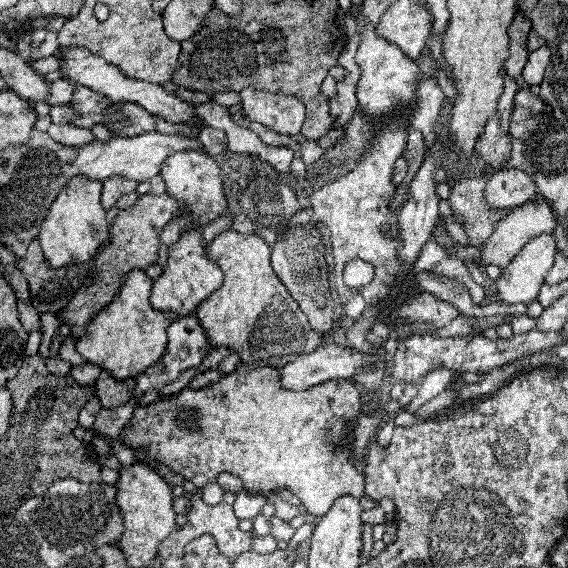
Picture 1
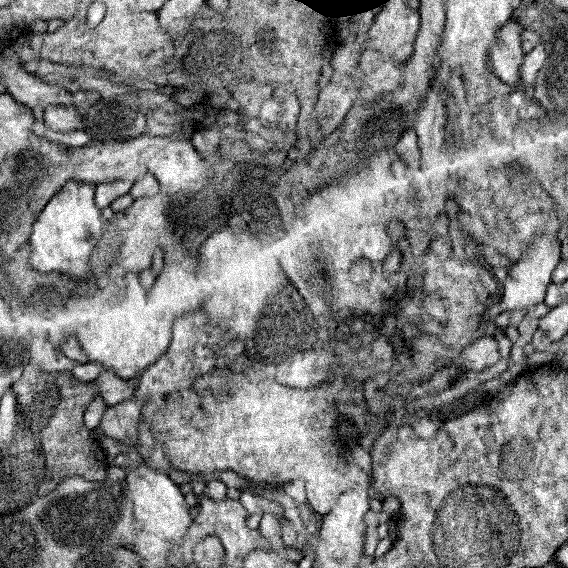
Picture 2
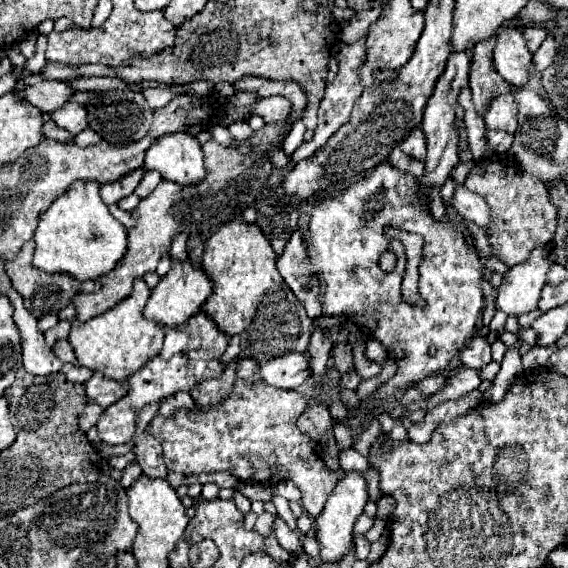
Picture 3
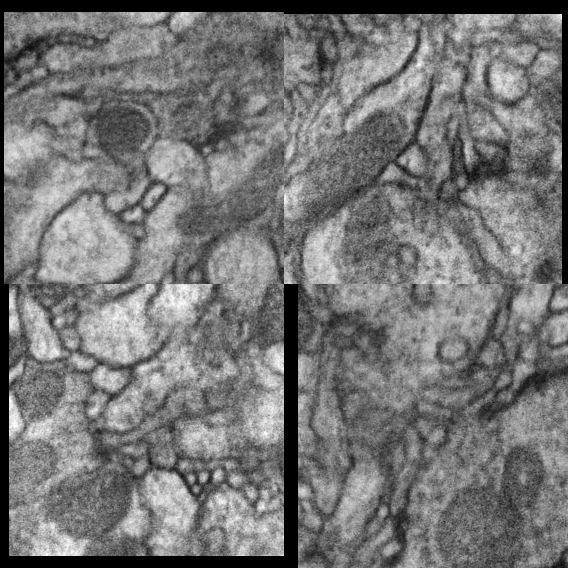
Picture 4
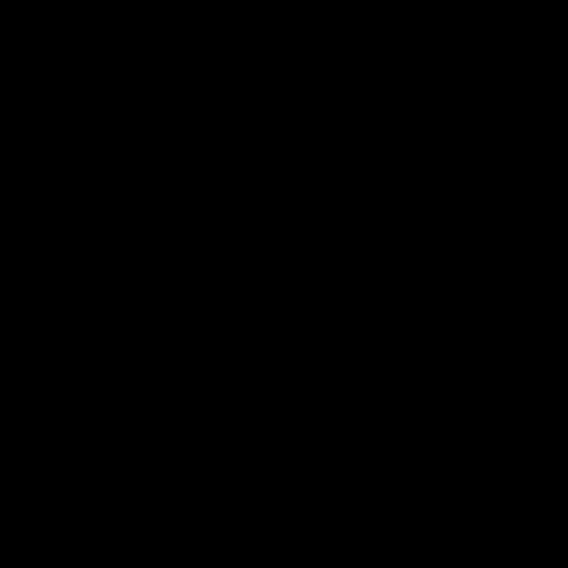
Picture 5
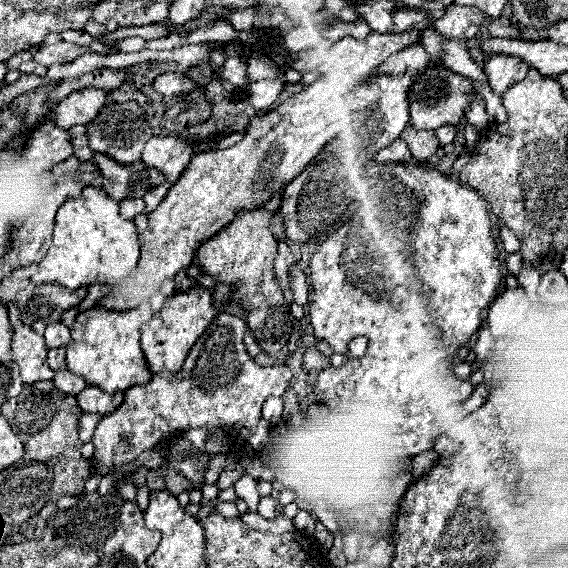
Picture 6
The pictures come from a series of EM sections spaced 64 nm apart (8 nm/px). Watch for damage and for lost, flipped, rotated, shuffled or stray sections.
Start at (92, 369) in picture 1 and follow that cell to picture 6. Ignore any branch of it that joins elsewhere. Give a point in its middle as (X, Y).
(71, 385)

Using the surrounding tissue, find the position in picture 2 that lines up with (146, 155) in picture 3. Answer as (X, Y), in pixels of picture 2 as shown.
(140, 157)

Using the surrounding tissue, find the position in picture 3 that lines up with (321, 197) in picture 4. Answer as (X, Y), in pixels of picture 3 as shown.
(327, 183)

